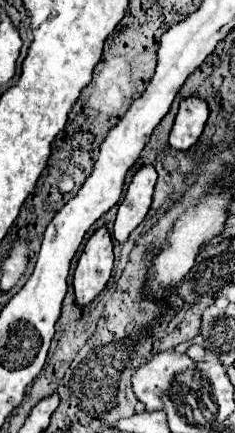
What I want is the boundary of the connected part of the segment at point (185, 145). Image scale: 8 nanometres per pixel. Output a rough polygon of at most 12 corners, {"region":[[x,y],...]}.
{"region":[[200,98],[180,104],[170,148],[190,150],[206,124]]}

